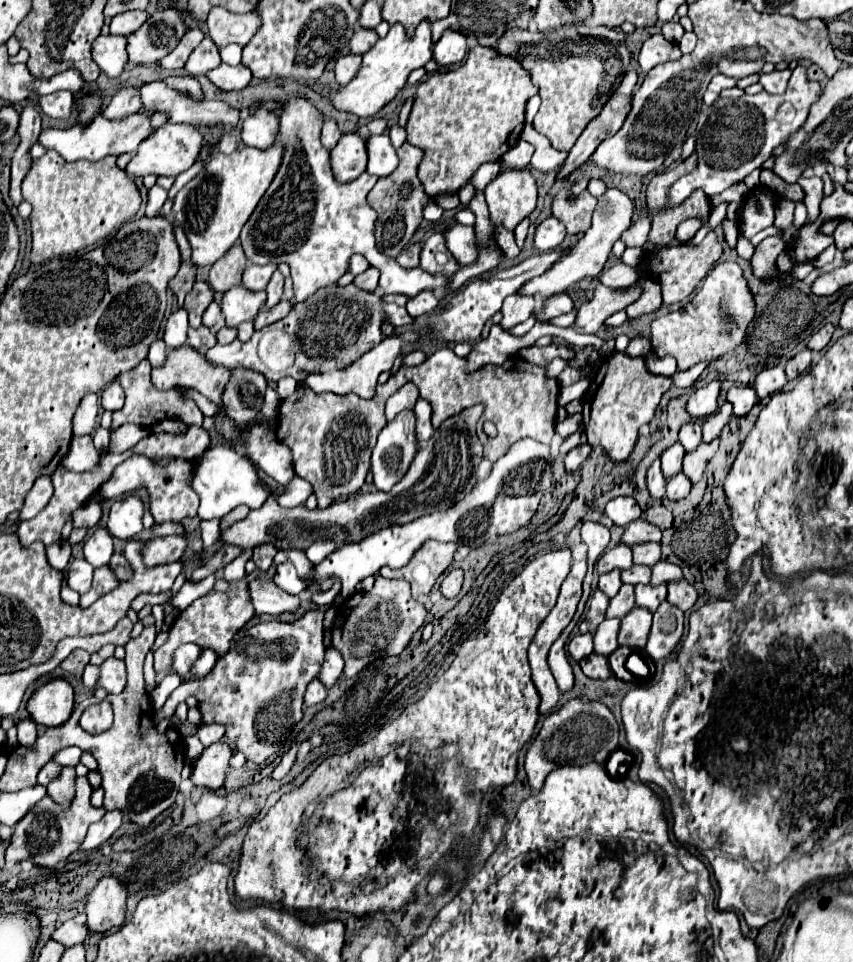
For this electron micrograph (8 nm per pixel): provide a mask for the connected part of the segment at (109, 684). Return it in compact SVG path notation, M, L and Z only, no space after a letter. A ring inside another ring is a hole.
M111 656L99 666L97 688L106 689L108 694L119 694L124 690L125 682L127 682L127 672L123 660Z

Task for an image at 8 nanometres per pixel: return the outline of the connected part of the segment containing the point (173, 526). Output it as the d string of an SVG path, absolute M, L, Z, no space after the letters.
M165 522L162 524L154 523L150 528L153 537L163 537L171 534L185 533L185 528L180 522Z

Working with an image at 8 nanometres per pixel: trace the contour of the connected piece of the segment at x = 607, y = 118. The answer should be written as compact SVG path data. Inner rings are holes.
M629 70L625 74L623 82L619 84L619 88L605 102L605 106L599 112L599 116L595 116L591 120L591 124L585 128L585 132L579 136L579 140L571 148L569 158L567 158L565 168L561 170L559 178L571 174L577 166L587 162L589 156L595 152L595 148L605 138L611 138L613 134L617 134L617 130L623 126L623 122L625 122L625 118L627 118L627 114L631 110L631 96L633 96L635 84L637 84L637 72Z

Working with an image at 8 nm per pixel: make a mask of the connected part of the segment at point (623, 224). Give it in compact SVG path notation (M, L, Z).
M607 188L607 192L603 196L599 196L597 208L593 212L593 224L585 232L585 238L581 238L573 248L569 248L569 252L565 252L547 272L543 272L541 276L537 276L537 278L529 280L527 284L523 284L517 290L517 294L521 294L521 296L539 294L543 300L547 300L551 296L563 294L571 284L577 284L585 276L597 276L603 270L603 266L605 266L605 262L607 262L607 258L611 254L613 244L631 226L633 210L635 210L635 202L625 192L621 192L619 188Z

